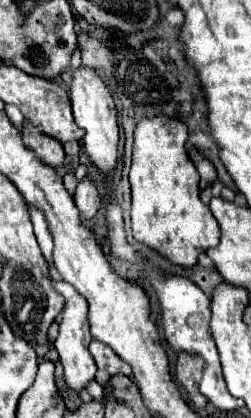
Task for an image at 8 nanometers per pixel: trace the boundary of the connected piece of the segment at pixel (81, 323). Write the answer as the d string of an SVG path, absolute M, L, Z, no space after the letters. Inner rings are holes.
M52 280L52 286L56 292L60 292L64 296L64 308L62 308L62 320L60 320L60 334L54 342L54 348L58 350L58 356L60 356L60 362L64 366L64 380L70 388L74 390L82 390L90 380L94 380L94 374L96 374L96 364L94 364L94 358L90 356L88 352L88 344L92 340L92 334L90 334L90 328L88 328L88 320L86 320L86 314L88 314L88 304L86 300L66 282L56 282Z

